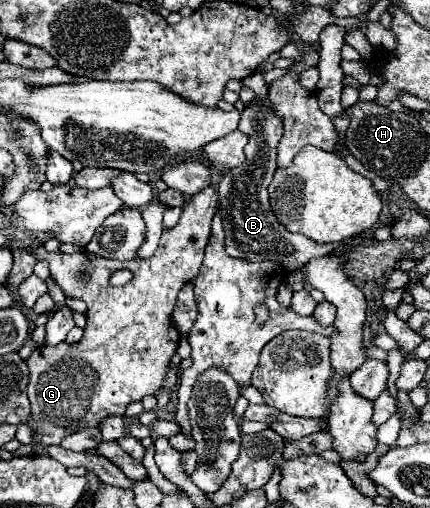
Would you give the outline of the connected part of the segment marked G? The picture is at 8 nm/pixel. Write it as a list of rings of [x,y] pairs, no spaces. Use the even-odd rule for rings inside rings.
[[[205,189],[197,195],[193,195],[185,207],[183,207],[183,215],[179,219],[179,223],[171,229],[163,229],[163,235],[159,239],[159,247],[155,251],[153,257],[149,259],[137,259],[137,261],[127,261],[127,263],[121,263],[121,261],[115,261],[115,259],[103,259],[103,257],[95,257],[91,259],[91,255],[87,253],[75,253],[75,255],[67,255],[67,253],[49,253],[43,245],[35,243],[33,245],[33,251],[37,253],[37,259],[45,259],[49,261],[49,269],[51,269],[51,277],[57,281],[57,285],[65,291],[67,297],[73,297],[73,299],[81,299],[87,303],[87,325],[85,325],[85,337],[75,343],[75,345],[69,345],[69,343],[59,343],[55,347],[37,347],[31,357],[27,359],[27,365],[29,365],[29,383],[27,383],[27,395],[29,395],[29,401],[31,401],[31,415],[29,415],[29,421],[27,425],[31,427],[31,431],[35,431],[35,437],[43,443],[43,445],[59,445],[69,433],[77,433],[77,429],[87,429],[87,427],[97,427],[107,415],[125,415],[125,409],[129,403],[133,401],[141,401],[145,395],[157,395],[157,391],[163,387],[163,381],[165,381],[165,373],[167,373],[167,367],[171,363],[171,357],[173,353],[177,351],[177,345],[179,345],[179,331],[175,327],[175,323],[171,321],[171,313],[173,313],[173,307],[175,307],[175,301],[177,301],[177,293],[181,291],[181,287],[185,283],[189,283],[191,279],[197,277],[199,273],[199,267],[203,263],[203,255],[205,255],[205,245],[209,241],[209,235],[211,235],[211,221],[213,221],[213,215],[217,211],[217,203],[219,203],[219,197],[213,189]],[[109,263],[111,263],[111,269],[129,269],[133,273],[133,279],[123,285],[123,287],[113,287],[109,283]],[[81,273],[87,273],[87,279],[77,279]]]

